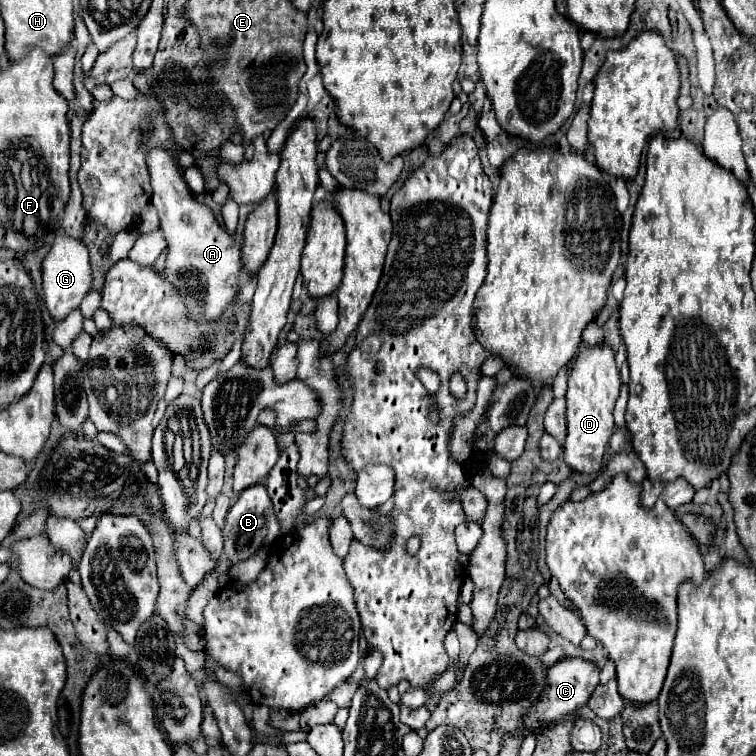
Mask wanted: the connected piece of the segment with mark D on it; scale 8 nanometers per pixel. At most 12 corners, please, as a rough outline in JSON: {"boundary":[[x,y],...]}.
{"boundary":[[581,344],[567,380],[571,470],[603,468],[621,376],[609,344]]}

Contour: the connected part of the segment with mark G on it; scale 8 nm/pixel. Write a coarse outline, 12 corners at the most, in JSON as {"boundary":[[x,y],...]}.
{"boundary":[[57,234],[43,260],[45,306],[63,320],[91,290],[87,246]]}

